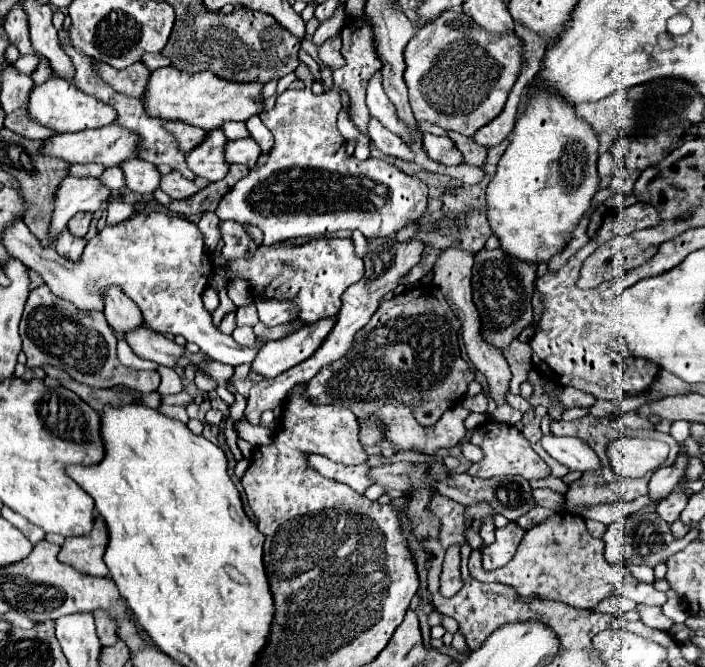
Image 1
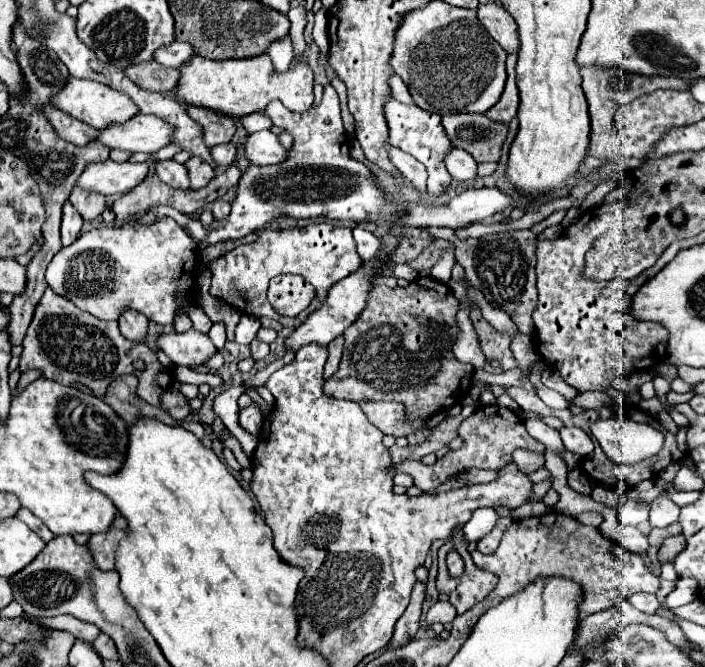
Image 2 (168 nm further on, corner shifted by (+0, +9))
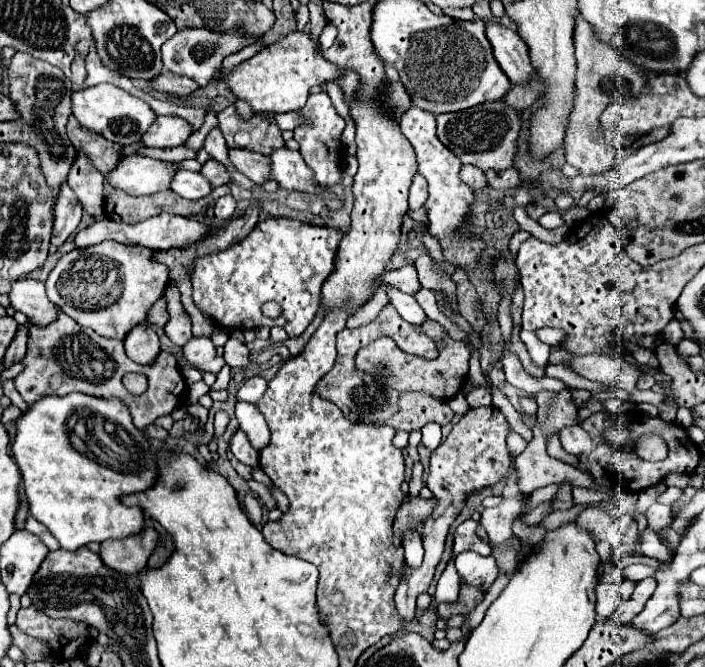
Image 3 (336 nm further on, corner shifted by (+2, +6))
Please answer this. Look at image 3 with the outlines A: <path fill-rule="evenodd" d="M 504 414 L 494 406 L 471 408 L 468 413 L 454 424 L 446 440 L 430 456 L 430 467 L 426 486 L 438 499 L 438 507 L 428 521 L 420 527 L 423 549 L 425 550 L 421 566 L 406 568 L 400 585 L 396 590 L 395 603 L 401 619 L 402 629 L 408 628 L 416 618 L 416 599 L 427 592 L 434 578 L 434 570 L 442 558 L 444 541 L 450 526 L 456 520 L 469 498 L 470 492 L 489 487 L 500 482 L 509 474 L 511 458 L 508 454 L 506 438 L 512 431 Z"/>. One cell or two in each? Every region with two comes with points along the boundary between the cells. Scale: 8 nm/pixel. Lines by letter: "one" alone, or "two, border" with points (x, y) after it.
A: one

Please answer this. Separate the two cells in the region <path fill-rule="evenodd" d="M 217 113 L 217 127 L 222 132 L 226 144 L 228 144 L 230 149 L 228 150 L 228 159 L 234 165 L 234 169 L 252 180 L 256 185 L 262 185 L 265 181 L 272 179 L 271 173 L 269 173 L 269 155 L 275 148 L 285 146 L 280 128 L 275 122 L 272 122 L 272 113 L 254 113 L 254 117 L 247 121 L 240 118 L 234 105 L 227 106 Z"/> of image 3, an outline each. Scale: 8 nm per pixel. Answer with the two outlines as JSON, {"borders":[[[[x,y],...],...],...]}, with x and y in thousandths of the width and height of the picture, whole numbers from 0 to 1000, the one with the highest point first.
{"borders":[[[[332,157],[322,159],[308,169],[308,190],[325,223],[350,222],[356,228],[382,234],[390,222],[404,219],[397,192],[386,183],[386,169],[360,169],[360,175],[350,181],[340,177]]],[[[328,222],[323,225],[323,238],[336,258],[363,277],[372,277],[376,271],[386,268],[382,259],[382,234],[356,228],[350,222]]]]}

